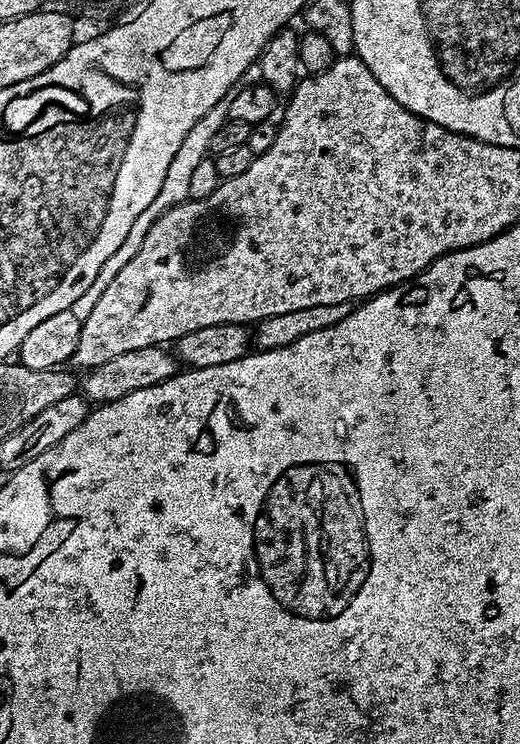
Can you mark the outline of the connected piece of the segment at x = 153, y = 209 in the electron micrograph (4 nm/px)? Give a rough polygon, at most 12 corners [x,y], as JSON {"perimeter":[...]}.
{"perimeter":[[230,99],[219,100],[182,138],[158,194],[70,311],[84,321],[150,226],[190,194],[194,169],[209,159]]}

